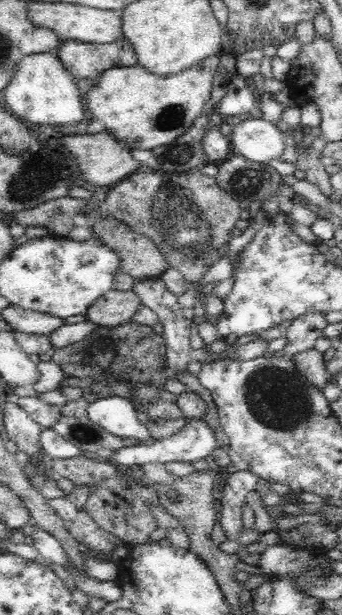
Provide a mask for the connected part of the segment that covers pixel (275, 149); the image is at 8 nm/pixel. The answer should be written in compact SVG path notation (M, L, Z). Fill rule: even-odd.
M245 118L232 124L230 149L233 155L259 163L279 158L285 151L285 134L265 118Z

